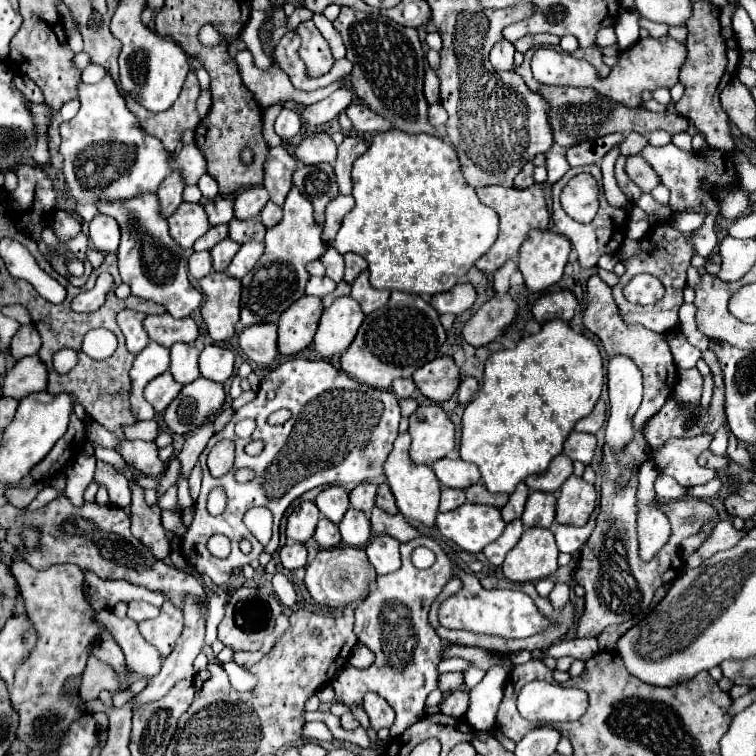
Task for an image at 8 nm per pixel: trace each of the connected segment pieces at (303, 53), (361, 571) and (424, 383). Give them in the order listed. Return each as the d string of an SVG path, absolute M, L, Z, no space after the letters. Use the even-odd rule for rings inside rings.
M313 21L301 23L295 31L301 35L299 57L307 65L307 75L309 77L319 77L319 75L327 73L335 59L331 55L331 49L329 49L327 41L323 39L321 31L315 27L315 23Z
M341 545L341 547L333 547L333 549L321 549L317 553L317 557L307 565L305 587L319 605L347 607L355 601L365 599L370 585L376 585L376 578L377 573L365 555L365 549Z
M443 355L423 365L423 369L417 369L413 373L413 381L427 399L443 403L457 391L461 375L453 357Z

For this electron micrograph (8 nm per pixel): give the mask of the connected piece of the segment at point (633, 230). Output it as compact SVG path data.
M631 219L627 221L627 237L631 237L631 239L641 239L647 233L647 229L649 229L649 225L645 221L639 221L639 223L635 223Z

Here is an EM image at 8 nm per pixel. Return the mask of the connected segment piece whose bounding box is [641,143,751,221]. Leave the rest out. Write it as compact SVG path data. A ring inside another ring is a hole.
M669 143L669 145L663 145L663 147L647 145L641 151L641 157L655 169L655 173L661 179L661 185L665 185L671 191L671 199L669 199L671 215L687 213L687 211L705 213L707 209L705 209L705 203L701 201L703 193L709 193L711 197L717 199L719 215L727 221L737 221L741 215L745 215L745 211L751 205L749 191L745 191L737 181L737 169L735 169L733 157L729 157L723 151L705 149L701 153L695 153L693 149L683 151L683 149L675 147L673 143ZM719 193L723 193L723 195L717 197Z

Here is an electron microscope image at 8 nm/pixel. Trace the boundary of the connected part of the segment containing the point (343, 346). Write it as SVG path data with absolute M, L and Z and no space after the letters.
M353 297L335 299L333 305L325 309L325 313L321 315L321 321L313 339L315 351L323 357L345 353L363 319L365 315Z

